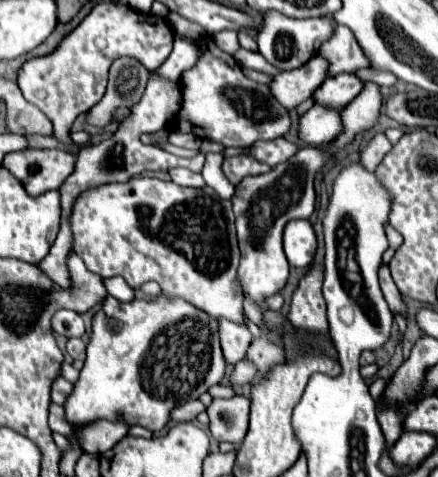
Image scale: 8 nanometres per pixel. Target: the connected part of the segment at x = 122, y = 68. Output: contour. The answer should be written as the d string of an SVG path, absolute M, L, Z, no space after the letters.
M122 56L116 58L110 66L110 78L104 98L90 110L88 122L94 126L106 126L112 120L116 108L124 106L126 110L142 98L148 84L148 70L136 58Z

